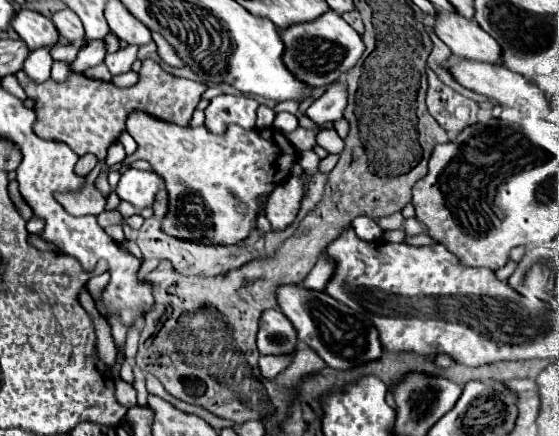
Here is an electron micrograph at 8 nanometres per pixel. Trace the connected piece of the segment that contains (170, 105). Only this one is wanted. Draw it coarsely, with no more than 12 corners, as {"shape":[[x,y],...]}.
{"shape":[[142,61],[138,83],[16,77],[36,135],[106,159],[130,113],[188,127],[208,89]]}

